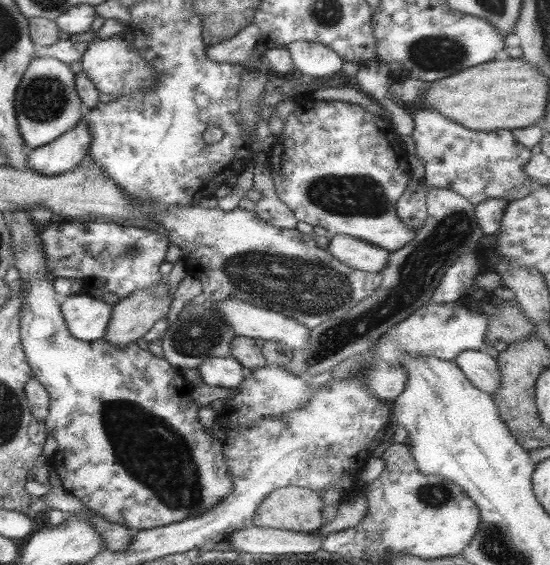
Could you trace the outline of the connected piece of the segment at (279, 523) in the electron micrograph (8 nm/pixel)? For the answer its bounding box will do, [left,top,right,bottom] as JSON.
[253,486,325,534]

